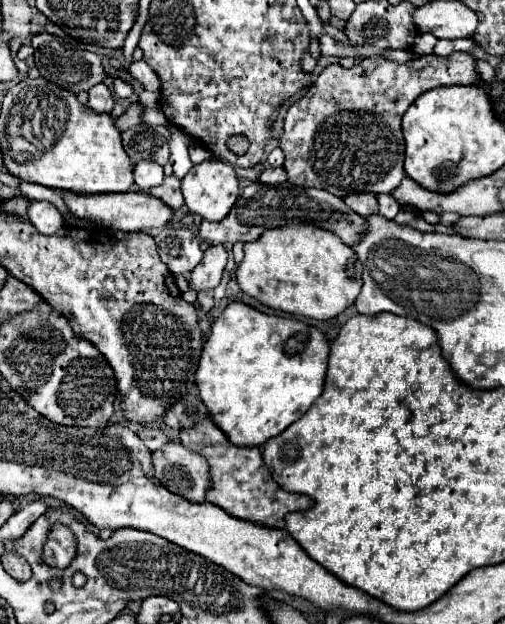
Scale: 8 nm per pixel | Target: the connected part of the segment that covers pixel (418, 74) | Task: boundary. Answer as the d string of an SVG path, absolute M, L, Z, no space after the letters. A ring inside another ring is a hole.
M451 53L447 57L423 55L409 63L393 63L379 57L363 59L351 69L343 69L339 63L325 67L317 81L297 99L283 123L283 133L279 137L279 147L285 153L287 179L299 187L317 187L329 191L337 197L347 197L349 193L391 193L405 179L403 171L403 135L401 117L409 105L425 91L443 85L475 85L481 81L477 71L477 59L469 53Z

